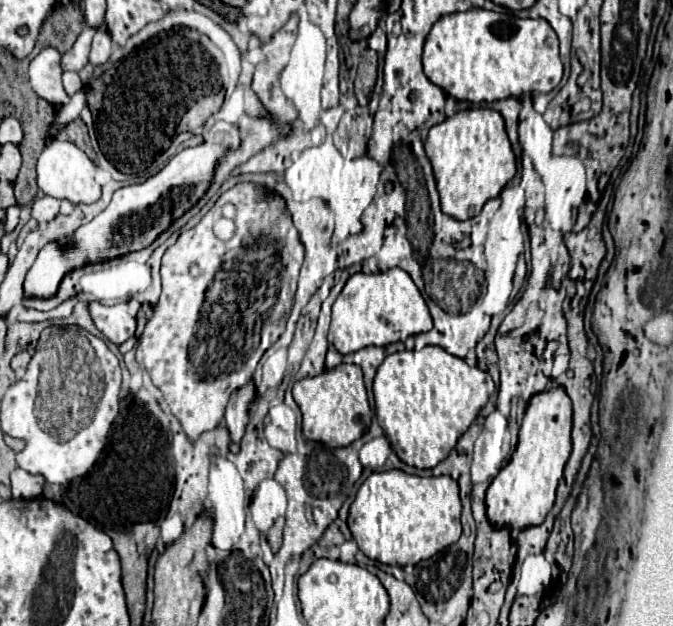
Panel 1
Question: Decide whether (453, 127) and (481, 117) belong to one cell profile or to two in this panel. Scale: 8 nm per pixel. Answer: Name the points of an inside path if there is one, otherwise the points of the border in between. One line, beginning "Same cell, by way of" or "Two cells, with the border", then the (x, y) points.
Same cell, by way of (466, 123)

